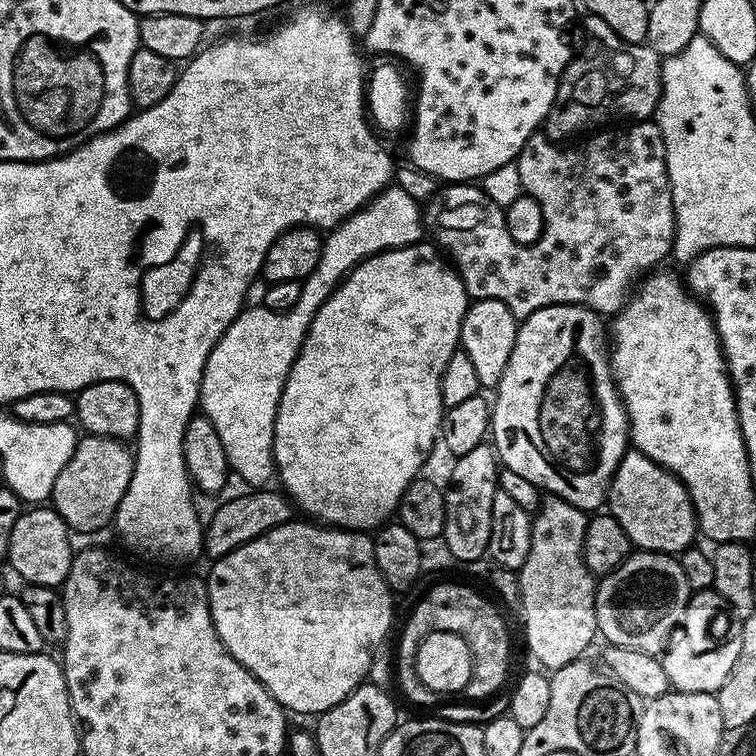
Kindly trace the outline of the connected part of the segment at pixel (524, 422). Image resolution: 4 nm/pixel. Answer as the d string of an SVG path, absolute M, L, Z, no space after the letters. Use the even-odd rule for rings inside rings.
M555 304L554 306L546 306L542 310L534 310L534 314L525 316L519 321L516 337L514 338L514 350L510 350L510 362L506 362L506 370L494 389L496 400L491 401L490 443L496 449L499 463L507 471L526 478L526 482L530 482L538 490L543 490L548 496L557 496L566 502L570 502L575 508L585 510L596 508L599 504L601 507L607 501L608 487L612 481L614 470L618 466L618 462L622 462L624 453L629 451L630 448L628 415L624 409L624 404L620 400L620 391L616 389L616 384L612 380L609 352L610 344L606 339L605 321L593 308L586 308L583 304Z

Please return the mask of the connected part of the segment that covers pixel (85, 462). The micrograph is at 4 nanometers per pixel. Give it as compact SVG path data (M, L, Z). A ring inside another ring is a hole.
M81 435L70 462L62 466L62 474L58 474L58 482L54 482L51 507L66 521L69 529L77 533L96 532L107 524L109 527L118 510L118 502L122 502L122 494L126 494L130 486L133 467L134 452L125 441L109 436Z

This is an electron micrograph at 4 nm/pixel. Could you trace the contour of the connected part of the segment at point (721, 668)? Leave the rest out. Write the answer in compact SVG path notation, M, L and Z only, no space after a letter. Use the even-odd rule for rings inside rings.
M711 587L701 592L692 592L688 597L688 605L682 614L678 627L672 631L666 647L659 657L671 687L678 692L711 692L720 691L720 687L730 678L730 670L734 670L734 662L738 662L740 644L739 623L732 624L721 636L712 633L716 623L724 624L730 620L725 611L726 605L722 594Z

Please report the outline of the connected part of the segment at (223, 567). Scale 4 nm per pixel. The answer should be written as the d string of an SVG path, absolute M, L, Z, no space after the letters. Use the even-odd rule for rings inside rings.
M289 522L277 528L271 528L266 534L238 546L230 554L223 556L221 560L211 561L212 569L209 570L208 576L206 575L206 583L212 621L216 627L218 638L224 643L228 653L239 664L246 666L246 670L250 670L250 674L257 676L262 682L262 686L266 686L266 690L280 703L281 708L289 713L301 712L302 715L312 718L338 706L338 702L345 700L354 689L369 679L368 671L372 668L372 651L387 638L388 631L392 628L394 593L378 570L374 558L374 540L367 531L333 528L319 522L296 523Z

